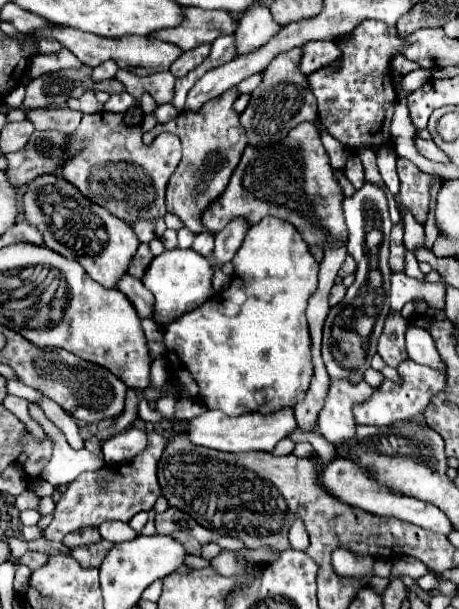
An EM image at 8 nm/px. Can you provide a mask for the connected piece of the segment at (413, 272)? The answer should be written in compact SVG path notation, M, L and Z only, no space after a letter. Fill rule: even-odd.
M407 250L407 256L405 256L405 274L407 276L411 276L411 278L419 278L419 282L423 282L425 280L425 274L419 270L419 264L417 264L417 260L415 260L415 254L413 252L409 252Z

